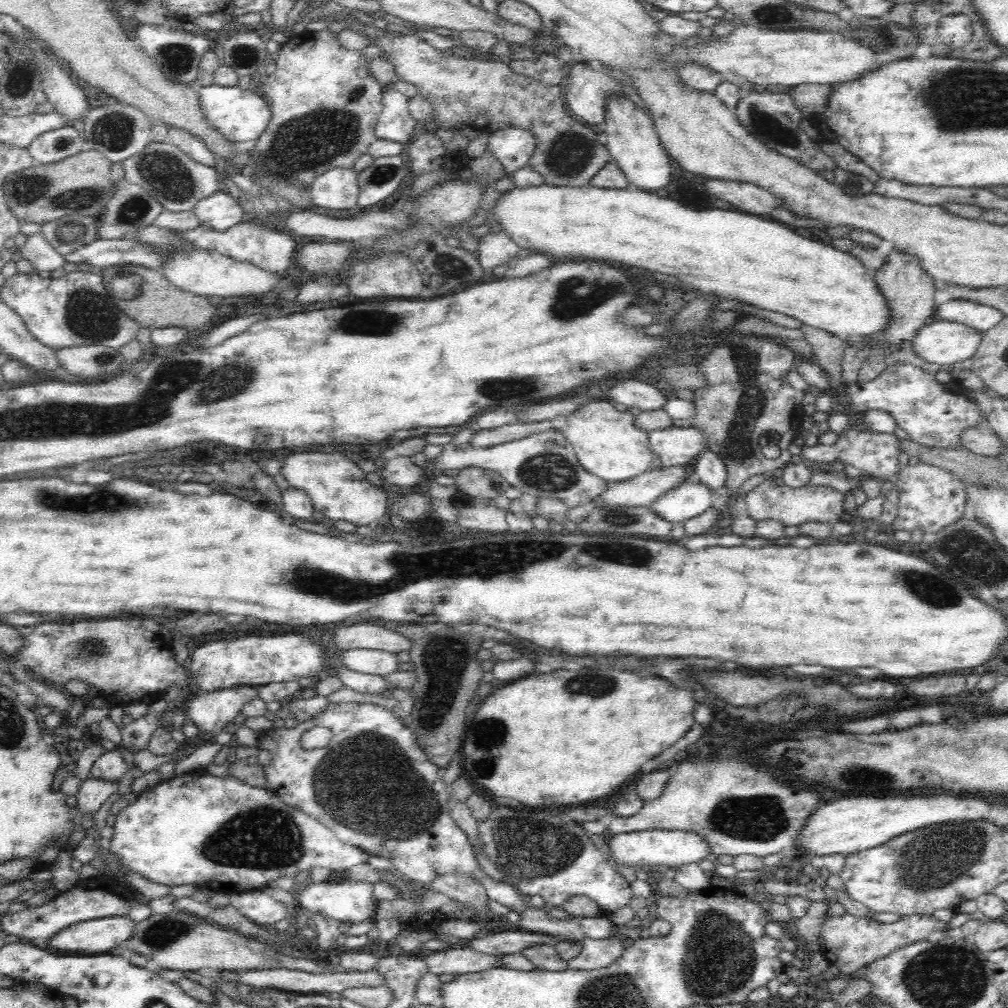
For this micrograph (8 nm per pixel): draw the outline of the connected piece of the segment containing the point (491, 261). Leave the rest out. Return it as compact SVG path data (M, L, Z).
M501 231L498 234L490 232L484 238L481 238L476 254L482 268L494 270L494 268L510 262L512 258L516 258L516 252L521 252L521 250L516 248L516 243L506 232Z

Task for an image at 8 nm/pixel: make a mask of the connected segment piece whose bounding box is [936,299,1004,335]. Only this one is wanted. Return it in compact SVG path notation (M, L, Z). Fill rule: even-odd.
M949 300L936 308L938 318L942 321L963 324L980 334L998 326L1004 318L1003 314L988 305L976 304L972 301Z

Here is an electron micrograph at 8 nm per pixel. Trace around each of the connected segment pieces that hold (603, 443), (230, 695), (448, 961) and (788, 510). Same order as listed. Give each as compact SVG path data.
M605 398L582 405L567 415L566 423L559 430L573 446L580 465L606 482L627 481L660 467L660 462L651 452L649 434L636 426L635 416L628 411L618 412L615 404Z
M239 685L232 689L203 692L188 705L188 721L198 730L208 734L212 742L228 745L230 736L219 734L224 726L241 718L241 708L252 698L258 697L256 687Z
M459 946L449 949L447 952L434 952L424 959L424 963L426 963L426 971L436 975L465 975L500 967L498 957L479 954Z
M766 478L748 494L744 494L746 512L748 516L758 522L772 519L782 523L783 526L796 526L815 520L816 522L826 522L833 519L835 522L845 517L842 510L842 500L844 493L830 488L829 486L812 486L807 484L802 487L793 488L787 485L776 484L771 478Z

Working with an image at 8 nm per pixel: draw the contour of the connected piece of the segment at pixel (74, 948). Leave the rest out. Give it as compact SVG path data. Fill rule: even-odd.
M127 916L82 921L50 937L44 948L57 954L108 954L132 937L134 924Z

